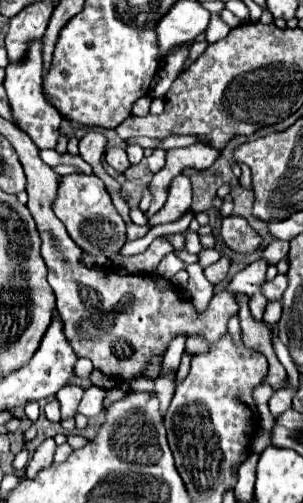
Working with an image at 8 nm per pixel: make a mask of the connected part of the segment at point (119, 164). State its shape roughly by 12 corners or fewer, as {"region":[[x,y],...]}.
{"region":[[109,148],[105,162],[117,172],[129,168],[129,158],[123,148]]}

